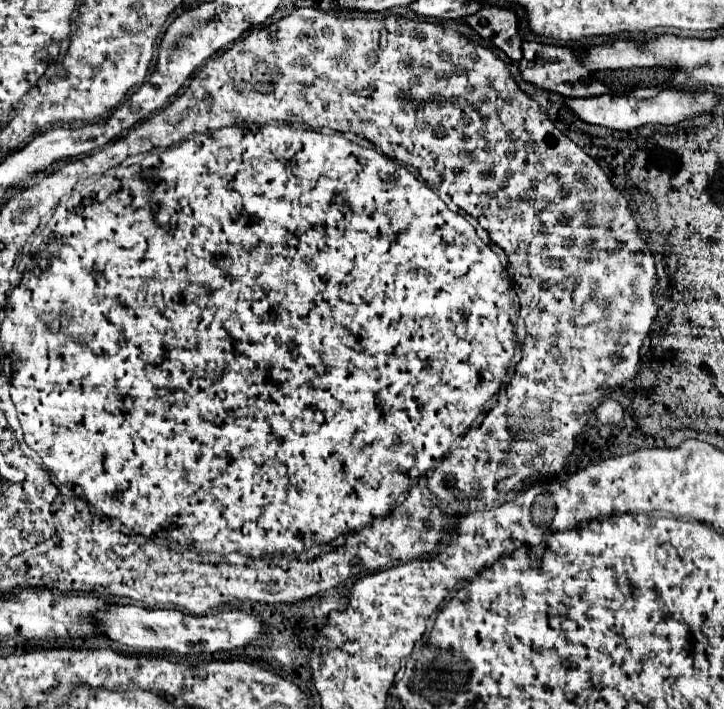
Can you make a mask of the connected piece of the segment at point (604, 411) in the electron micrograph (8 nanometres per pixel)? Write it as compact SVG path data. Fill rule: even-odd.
M603 401L595 407L595 417L603 425L613 425L623 419L623 407L617 401Z

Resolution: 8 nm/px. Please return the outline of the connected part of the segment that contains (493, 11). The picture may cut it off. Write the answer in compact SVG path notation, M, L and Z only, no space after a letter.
M485 7L475 15L469 15L465 23L485 41L499 47L509 59L521 59L521 37L517 27L517 17L511 9Z

